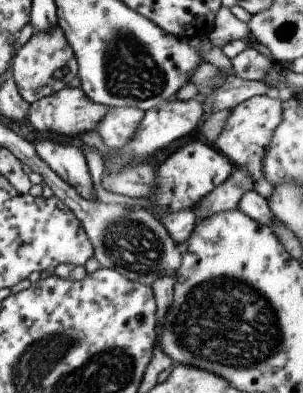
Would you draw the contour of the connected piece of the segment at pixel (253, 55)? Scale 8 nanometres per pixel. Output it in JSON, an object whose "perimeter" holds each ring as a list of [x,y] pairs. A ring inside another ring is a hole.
{"perimeter":[[[247,47],[230,60],[235,77],[248,81],[262,81],[271,68],[277,67],[272,60],[252,47]]]}

